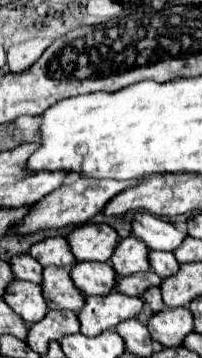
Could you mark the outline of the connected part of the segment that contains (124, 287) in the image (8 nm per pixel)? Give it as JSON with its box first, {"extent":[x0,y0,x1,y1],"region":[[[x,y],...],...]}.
{"extent":[116,271,162,297],"region":[[[148,271],[148,273],[138,273],[138,275],[130,275],[130,277],[118,279],[116,289],[118,289],[120,293],[124,293],[124,295],[142,297],[146,289],[150,289],[150,287],[160,287],[160,283],[162,283],[162,279],[160,279],[156,273]]]}

